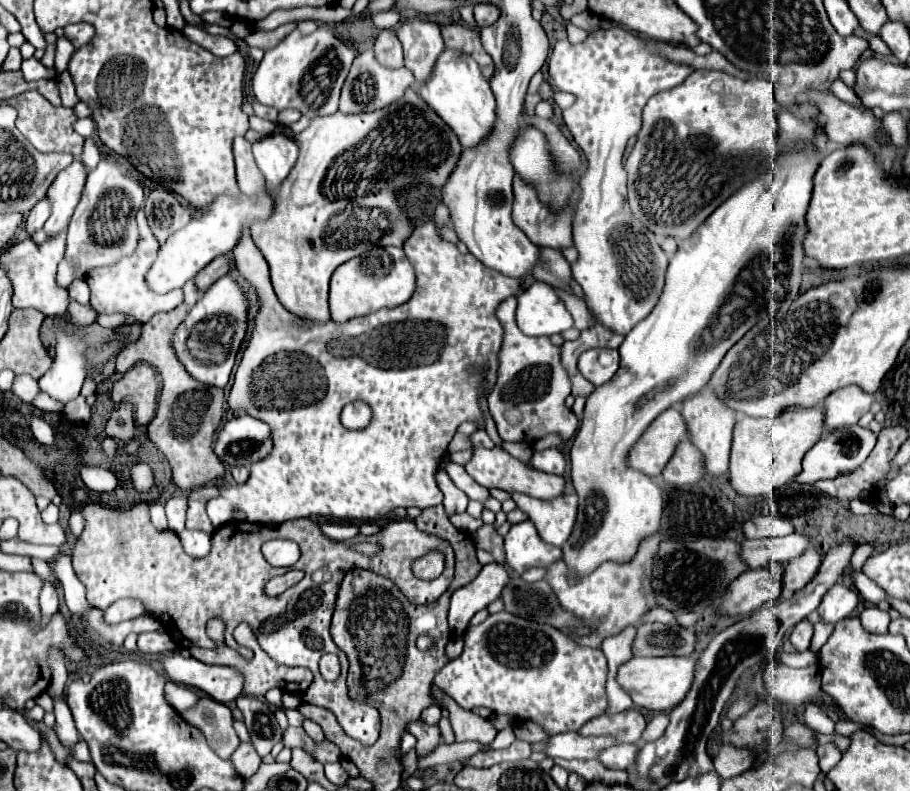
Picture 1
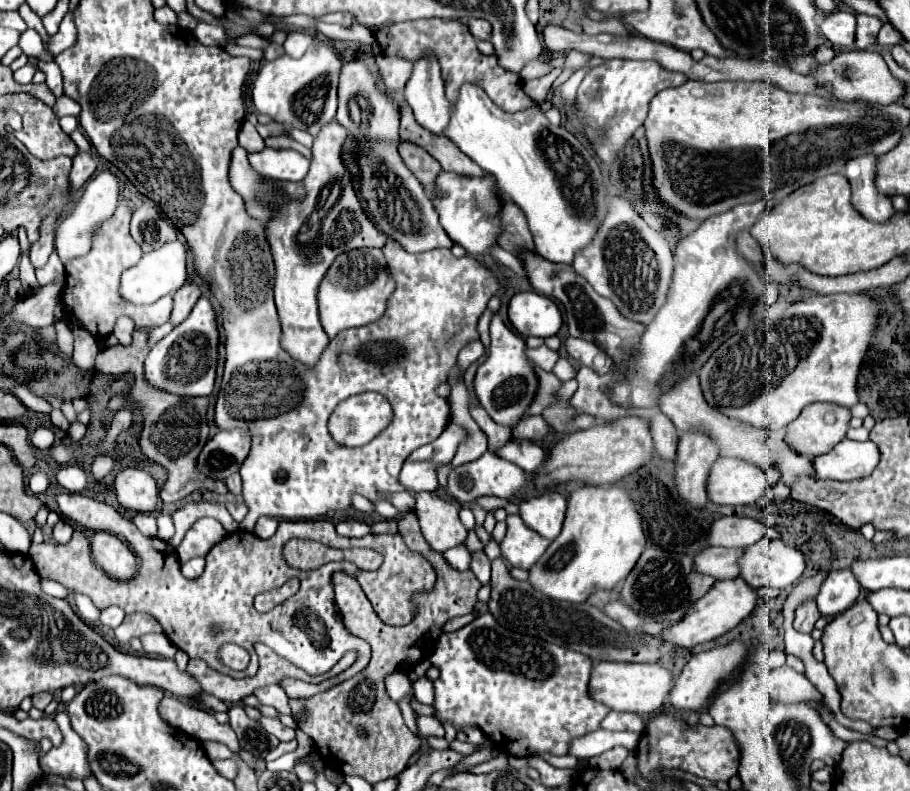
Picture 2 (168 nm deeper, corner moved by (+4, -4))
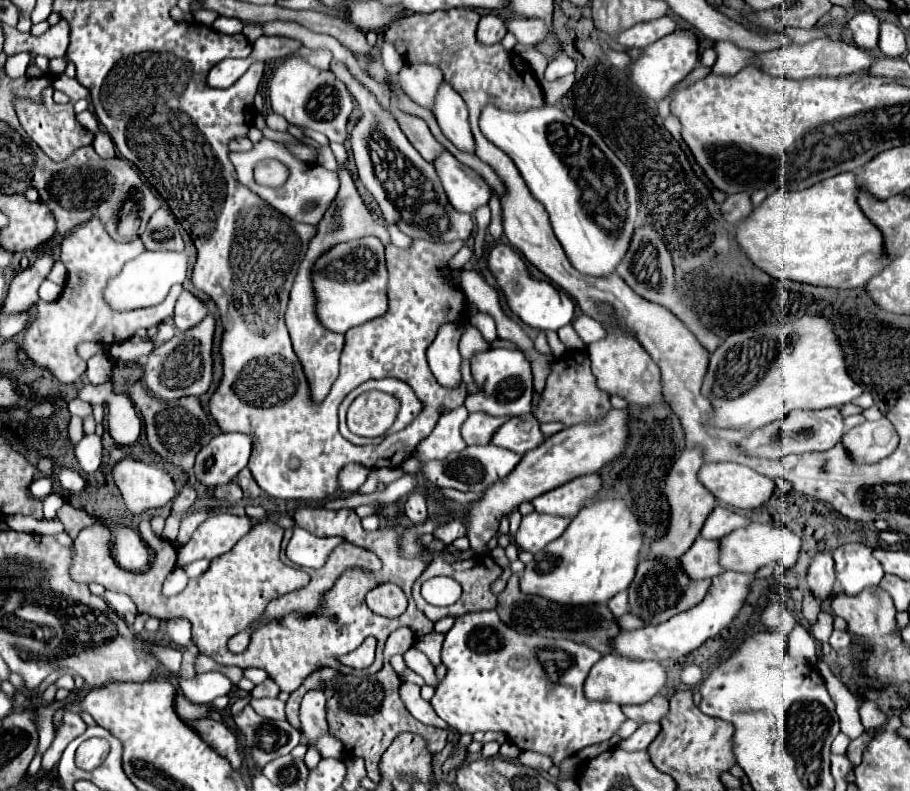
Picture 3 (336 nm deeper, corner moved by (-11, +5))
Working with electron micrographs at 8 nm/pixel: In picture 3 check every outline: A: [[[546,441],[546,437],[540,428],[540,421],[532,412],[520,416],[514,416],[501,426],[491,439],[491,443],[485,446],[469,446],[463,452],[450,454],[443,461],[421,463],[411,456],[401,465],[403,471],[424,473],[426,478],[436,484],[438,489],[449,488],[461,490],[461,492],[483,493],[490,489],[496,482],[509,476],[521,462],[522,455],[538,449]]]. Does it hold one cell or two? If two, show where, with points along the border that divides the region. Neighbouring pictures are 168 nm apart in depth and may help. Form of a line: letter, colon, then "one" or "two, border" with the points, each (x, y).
A: two, border (491, 443), (511, 449), (521, 455)

